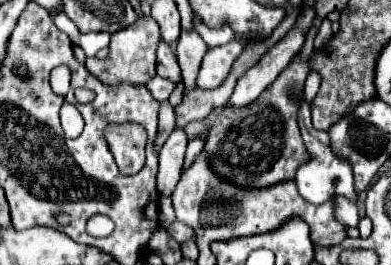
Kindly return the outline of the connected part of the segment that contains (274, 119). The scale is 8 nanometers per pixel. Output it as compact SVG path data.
M310 29L300 53L292 59L292 63L278 75L278 79L262 91L262 95L240 109L220 107L204 121L194 121L184 127L188 139L198 137L204 129L210 129L206 151L210 155L210 163L214 171L228 181L234 181L244 187L270 187L280 181L294 179L296 169L308 159L306 147L300 137L296 113L298 105L288 95L290 89L302 91L306 75L310 73L310 55L314 51L314 37L316 29Z

